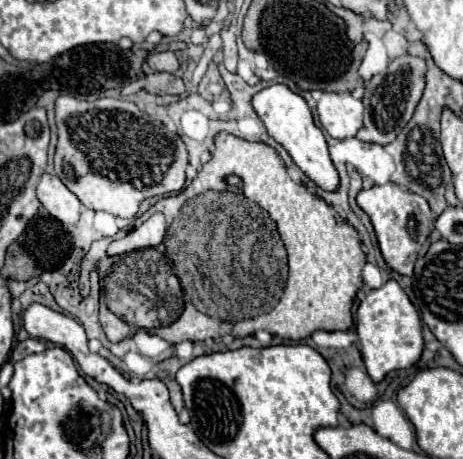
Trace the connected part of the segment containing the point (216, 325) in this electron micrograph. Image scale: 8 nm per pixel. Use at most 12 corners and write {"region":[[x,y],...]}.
{"region":[[186,304],[172,326],[154,334],[170,344],[220,338],[220,322]]}

